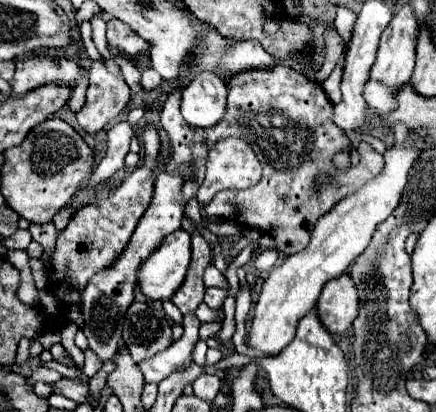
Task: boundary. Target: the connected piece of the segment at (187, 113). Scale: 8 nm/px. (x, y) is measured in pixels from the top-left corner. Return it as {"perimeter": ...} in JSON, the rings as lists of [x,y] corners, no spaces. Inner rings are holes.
{"perimeter":[[[214,71],[198,73],[182,89],[182,117],[194,127],[216,125],[226,109],[228,87]]]}

